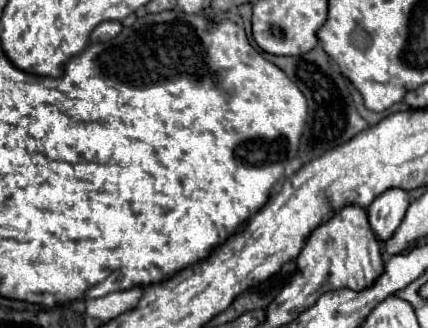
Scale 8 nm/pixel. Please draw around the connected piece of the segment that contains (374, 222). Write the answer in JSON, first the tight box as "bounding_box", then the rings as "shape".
{"bounding_box":[367,188,409,242],"shape":[[[391,188],[383,192],[373,204],[367,208],[369,226],[379,242],[385,242],[399,228],[409,206],[409,194],[399,188]]]}

